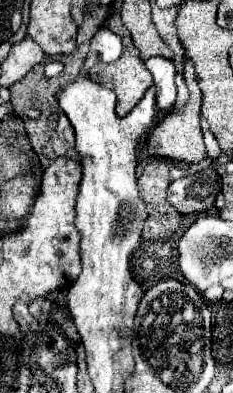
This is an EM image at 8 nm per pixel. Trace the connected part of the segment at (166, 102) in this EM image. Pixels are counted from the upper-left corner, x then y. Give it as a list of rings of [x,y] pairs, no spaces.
[[[149,58],[145,66],[151,72],[155,88],[157,88],[157,108],[169,110],[175,104],[175,96],[177,96],[173,62],[165,58]]]

